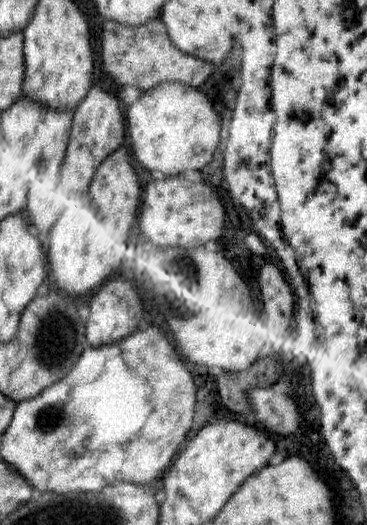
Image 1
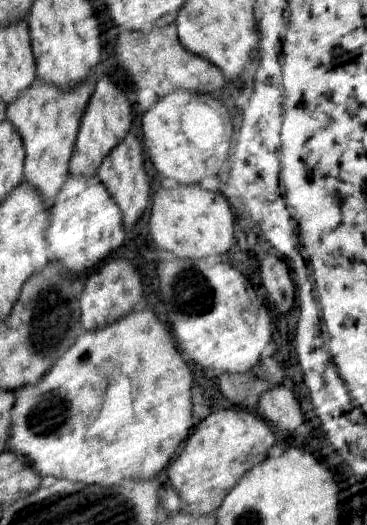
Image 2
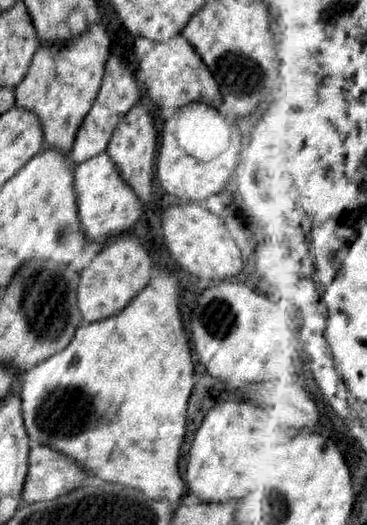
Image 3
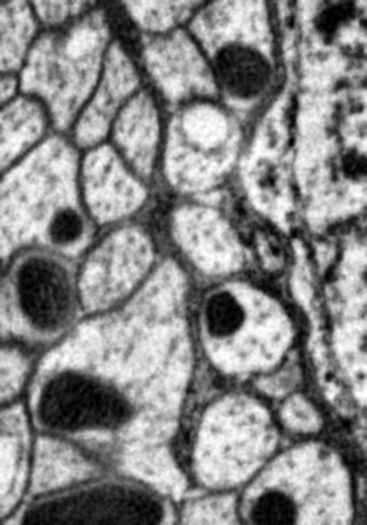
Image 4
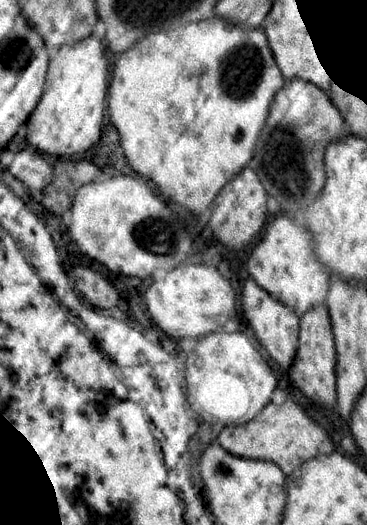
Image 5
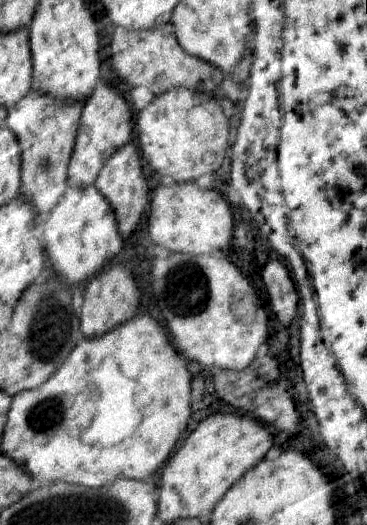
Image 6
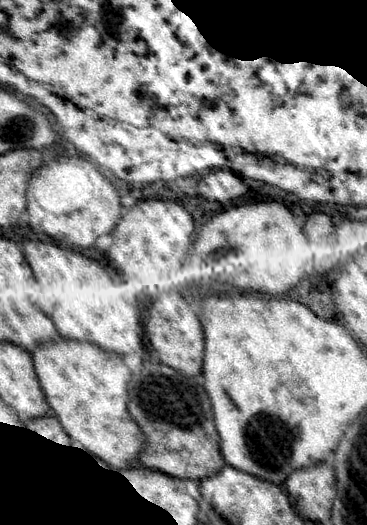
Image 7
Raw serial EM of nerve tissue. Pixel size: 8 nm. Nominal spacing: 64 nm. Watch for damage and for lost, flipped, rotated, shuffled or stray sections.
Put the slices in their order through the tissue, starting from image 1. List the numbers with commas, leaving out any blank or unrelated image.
1, 6, 2, 5, 7, 3, 4

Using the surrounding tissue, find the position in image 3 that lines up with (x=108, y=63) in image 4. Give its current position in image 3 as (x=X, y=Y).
(x=108, y=70)

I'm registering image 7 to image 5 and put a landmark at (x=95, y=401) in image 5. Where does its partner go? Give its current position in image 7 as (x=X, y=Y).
(x=156, y=100)

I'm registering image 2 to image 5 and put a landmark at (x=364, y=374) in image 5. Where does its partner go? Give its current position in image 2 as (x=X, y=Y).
(x=64, y=87)

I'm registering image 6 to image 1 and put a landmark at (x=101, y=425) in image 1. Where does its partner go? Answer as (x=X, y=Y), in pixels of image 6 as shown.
(x=95, y=421)

